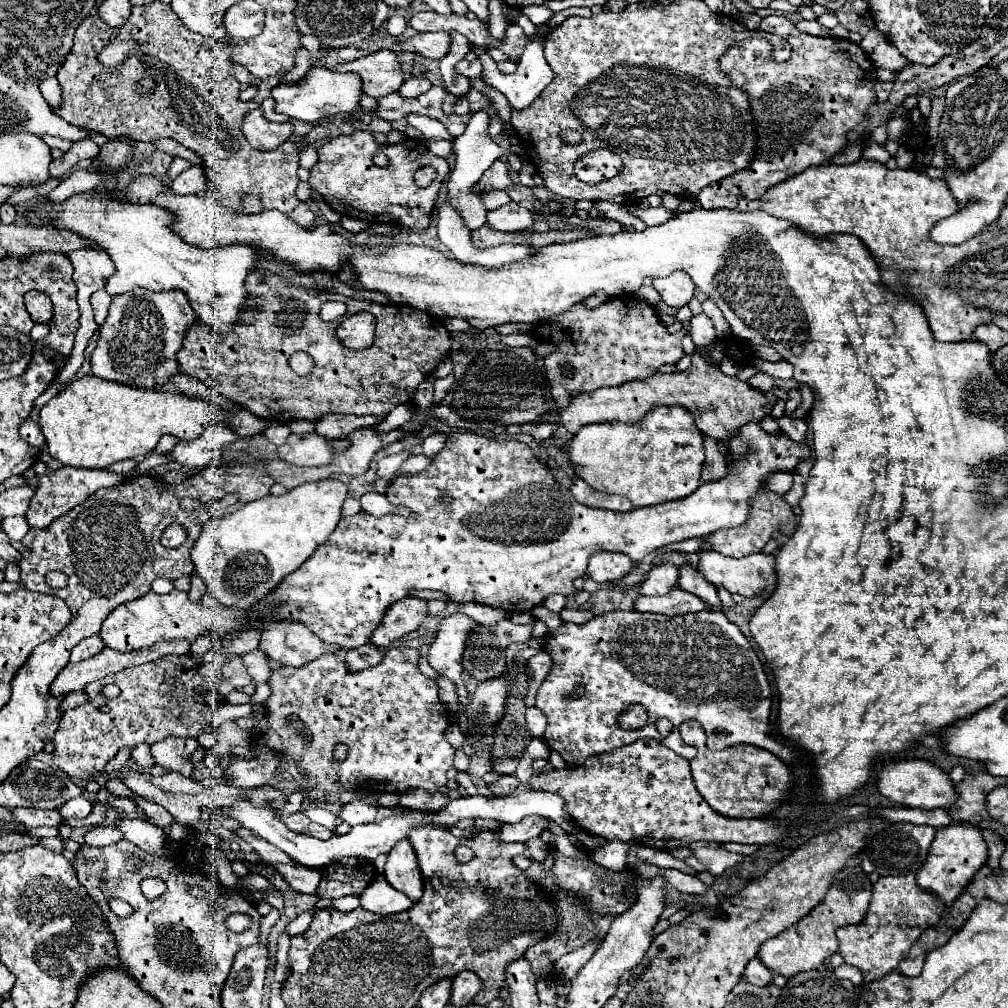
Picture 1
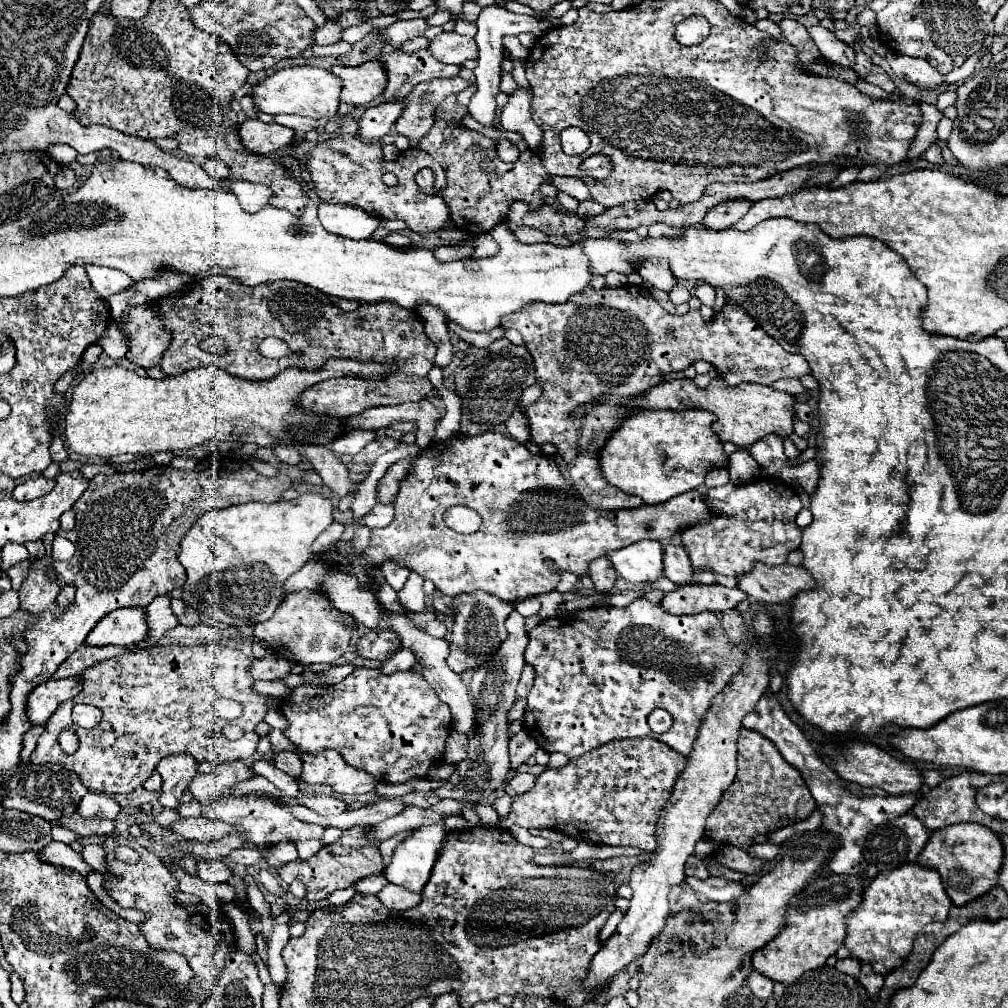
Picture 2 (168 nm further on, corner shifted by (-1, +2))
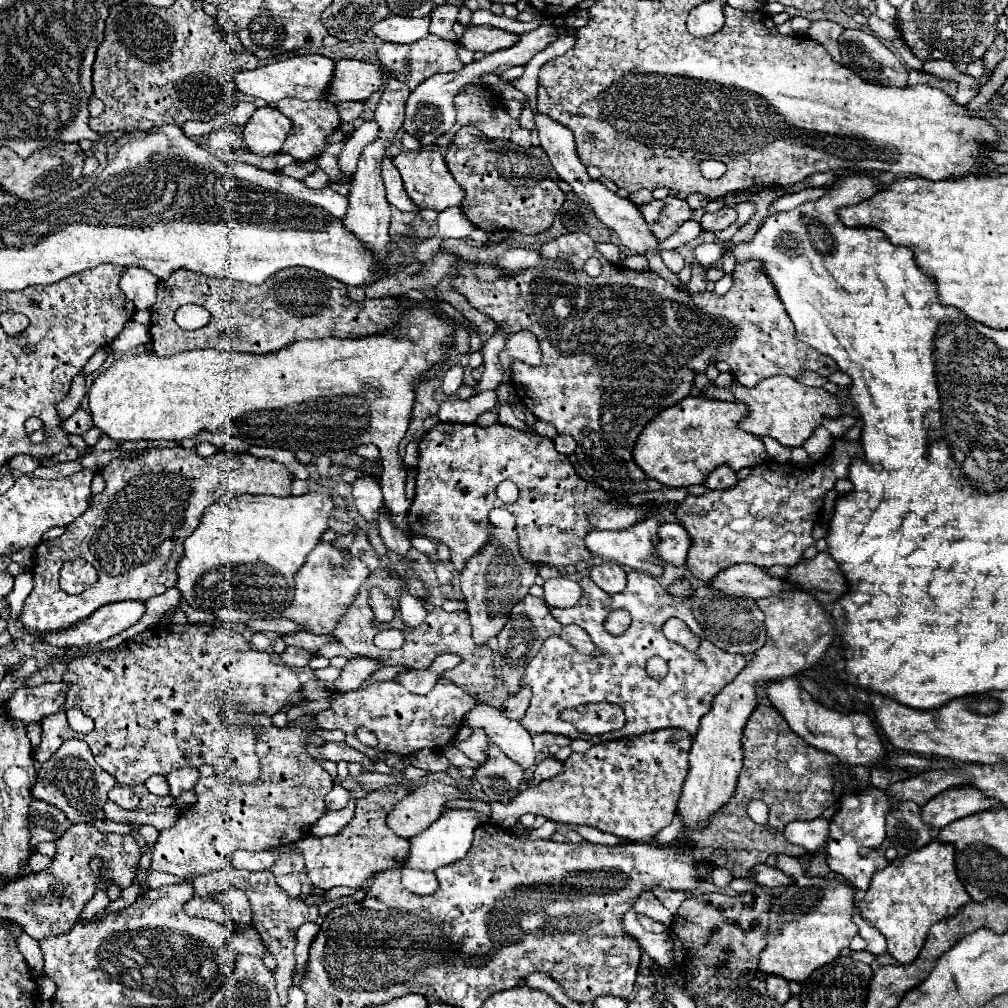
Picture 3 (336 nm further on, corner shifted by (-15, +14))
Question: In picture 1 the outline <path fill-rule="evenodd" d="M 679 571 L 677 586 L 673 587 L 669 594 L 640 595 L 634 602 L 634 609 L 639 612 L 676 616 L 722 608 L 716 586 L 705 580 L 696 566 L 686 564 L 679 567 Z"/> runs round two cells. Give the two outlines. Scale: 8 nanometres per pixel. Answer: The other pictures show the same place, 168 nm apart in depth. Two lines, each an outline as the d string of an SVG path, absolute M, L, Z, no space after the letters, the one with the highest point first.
M686 564L679 567L680 579L677 586L679 589L698 595L703 602L710 606L710 609L722 608L720 598L718 597L717 588L713 583L705 580L696 566Z
M679 586L673 587L669 594L662 596L640 595L634 603L636 611L670 616L700 613L710 609L710 606L703 602L698 595L685 592L679 589Z

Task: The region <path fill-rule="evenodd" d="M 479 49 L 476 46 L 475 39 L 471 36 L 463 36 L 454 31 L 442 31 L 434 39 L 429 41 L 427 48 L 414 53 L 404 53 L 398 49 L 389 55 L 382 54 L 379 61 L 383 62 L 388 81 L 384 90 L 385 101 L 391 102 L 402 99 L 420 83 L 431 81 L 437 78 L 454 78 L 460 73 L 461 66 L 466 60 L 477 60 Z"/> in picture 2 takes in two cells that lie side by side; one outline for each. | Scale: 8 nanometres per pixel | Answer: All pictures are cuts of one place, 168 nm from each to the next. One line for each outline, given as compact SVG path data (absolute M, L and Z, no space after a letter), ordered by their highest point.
M442 31L427 45L431 57L441 63L462 66L466 60L477 60L479 49L475 39L471 36L463 36L454 31Z
M427 48L414 53L398 49L389 55L380 55L379 61L383 62L388 74L383 94L388 102L405 98L420 83L437 78L454 78L461 70L459 65L434 60Z

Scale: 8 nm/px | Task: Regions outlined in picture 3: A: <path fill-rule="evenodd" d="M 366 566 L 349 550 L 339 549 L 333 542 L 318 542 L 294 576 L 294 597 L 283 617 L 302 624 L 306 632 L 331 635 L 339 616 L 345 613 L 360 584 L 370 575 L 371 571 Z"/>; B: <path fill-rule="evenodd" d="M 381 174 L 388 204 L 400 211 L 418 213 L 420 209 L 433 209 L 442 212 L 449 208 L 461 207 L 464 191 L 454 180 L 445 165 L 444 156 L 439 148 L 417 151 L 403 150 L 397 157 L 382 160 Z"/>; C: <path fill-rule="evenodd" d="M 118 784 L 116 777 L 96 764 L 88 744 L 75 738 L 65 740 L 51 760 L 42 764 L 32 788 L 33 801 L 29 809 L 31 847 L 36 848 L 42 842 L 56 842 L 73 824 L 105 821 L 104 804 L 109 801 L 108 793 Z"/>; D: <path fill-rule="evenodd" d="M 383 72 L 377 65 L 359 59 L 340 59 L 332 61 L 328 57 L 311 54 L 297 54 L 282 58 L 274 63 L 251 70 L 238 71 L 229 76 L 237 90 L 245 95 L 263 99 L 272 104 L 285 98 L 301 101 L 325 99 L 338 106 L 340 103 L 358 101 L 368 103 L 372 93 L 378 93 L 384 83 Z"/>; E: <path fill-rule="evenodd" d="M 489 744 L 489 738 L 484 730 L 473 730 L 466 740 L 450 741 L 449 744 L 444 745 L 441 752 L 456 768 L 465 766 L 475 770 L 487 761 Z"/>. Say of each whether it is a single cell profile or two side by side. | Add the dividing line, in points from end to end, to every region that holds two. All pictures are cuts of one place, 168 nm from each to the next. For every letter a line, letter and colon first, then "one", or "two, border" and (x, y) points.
A: one
B: two, border (393, 159), (393, 164), (399, 172), (407, 196), (420, 208)
C: two, border (33, 798), (39, 798), (49, 804), (53, 804), (72, 824)
D: two, border (335, 62), (332, 75), (324, 90), (325, 98)
E: two, border (459, 742), (458, 747), (479, 765)

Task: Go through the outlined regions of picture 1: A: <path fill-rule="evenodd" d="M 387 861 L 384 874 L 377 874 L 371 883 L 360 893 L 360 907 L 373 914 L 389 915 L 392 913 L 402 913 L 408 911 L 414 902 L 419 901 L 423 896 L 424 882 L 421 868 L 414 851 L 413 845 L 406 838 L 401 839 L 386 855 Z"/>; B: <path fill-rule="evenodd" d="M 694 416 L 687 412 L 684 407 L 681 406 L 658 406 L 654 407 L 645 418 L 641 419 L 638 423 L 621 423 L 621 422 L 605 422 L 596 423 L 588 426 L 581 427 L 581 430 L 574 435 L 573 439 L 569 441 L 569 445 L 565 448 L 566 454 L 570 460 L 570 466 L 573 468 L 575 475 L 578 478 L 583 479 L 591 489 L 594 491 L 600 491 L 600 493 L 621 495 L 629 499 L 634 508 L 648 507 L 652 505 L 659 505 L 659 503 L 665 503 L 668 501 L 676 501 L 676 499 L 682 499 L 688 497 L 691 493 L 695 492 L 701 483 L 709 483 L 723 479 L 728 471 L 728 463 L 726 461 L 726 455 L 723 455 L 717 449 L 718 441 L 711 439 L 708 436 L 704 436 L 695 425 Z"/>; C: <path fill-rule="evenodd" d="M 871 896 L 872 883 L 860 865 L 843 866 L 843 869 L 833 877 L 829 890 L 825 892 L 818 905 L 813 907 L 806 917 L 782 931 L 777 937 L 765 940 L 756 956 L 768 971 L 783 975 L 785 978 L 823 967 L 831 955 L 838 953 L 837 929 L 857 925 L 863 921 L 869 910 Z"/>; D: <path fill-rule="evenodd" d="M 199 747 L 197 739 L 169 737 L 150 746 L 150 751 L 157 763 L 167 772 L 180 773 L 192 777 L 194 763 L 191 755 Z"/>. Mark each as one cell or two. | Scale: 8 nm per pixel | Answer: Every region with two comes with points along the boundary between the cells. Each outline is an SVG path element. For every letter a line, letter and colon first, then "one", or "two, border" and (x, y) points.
A: two, border (384, 874), (384, 878), (394, 888), (404, 892), (414, 901)
B: two, border (704, 436), (703, 448), (705, 457), (700, 477), (702, 481)
C: one
D: one

